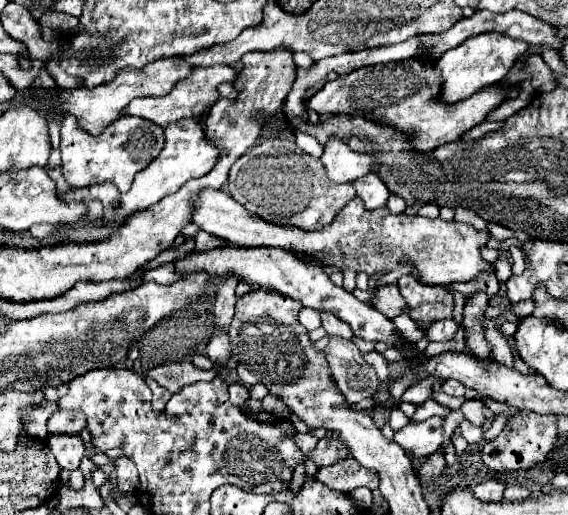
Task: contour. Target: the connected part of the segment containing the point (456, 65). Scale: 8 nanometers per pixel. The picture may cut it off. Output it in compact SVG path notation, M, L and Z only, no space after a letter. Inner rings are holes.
M483 33L477 37L469 37L467 41L463 41L463 45L443 53L443 57L435 61L435 69L439 71L439 79L441 79L439 101L457 103L481 91L483 87L501 81L507 75L507 71L515 65L515 61L527 55L527 51L529 45L525 41L517 41L501 33Z

